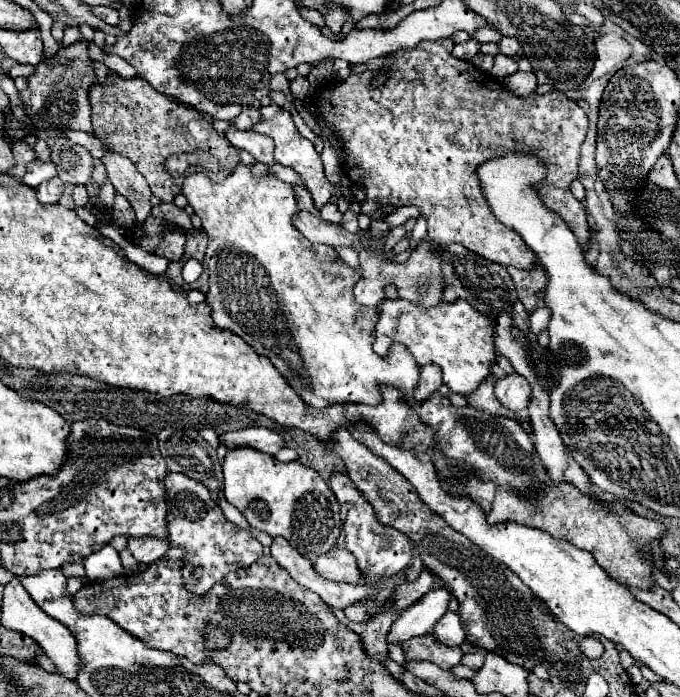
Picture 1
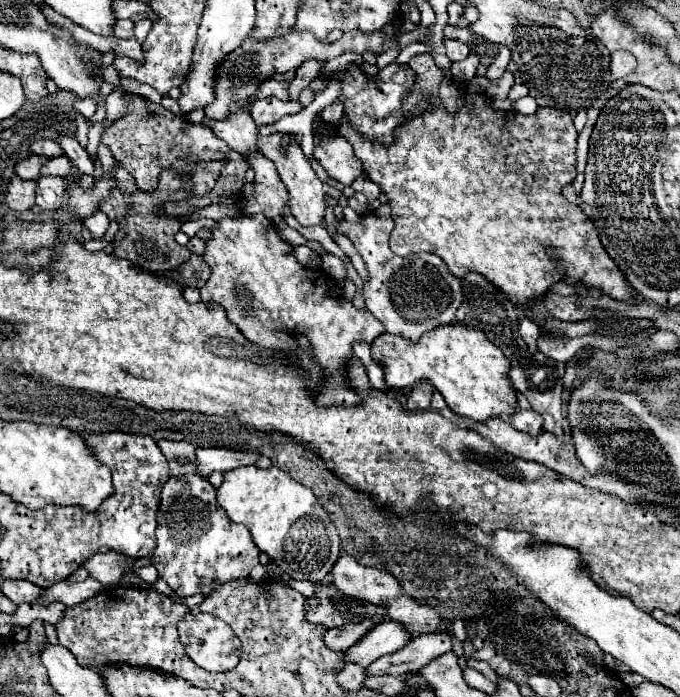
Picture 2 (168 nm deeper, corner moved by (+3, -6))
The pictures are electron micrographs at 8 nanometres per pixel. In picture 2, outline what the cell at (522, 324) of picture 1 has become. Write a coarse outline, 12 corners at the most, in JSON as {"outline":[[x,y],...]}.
{"outline":[[529,319],[519,323],[523,341],[537,353],[539,327]]}

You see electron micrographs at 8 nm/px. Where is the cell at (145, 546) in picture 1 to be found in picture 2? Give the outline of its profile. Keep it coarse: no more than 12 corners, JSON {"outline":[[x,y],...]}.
{"outline":[[109,551],[83,565],[103,587],[115,587],[133,559]]}

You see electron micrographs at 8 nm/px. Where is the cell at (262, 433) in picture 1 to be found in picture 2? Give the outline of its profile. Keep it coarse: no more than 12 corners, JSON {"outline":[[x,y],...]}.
{"outline":[[195,449],[197,473],[227,473],[253,465],[259,453]]}

